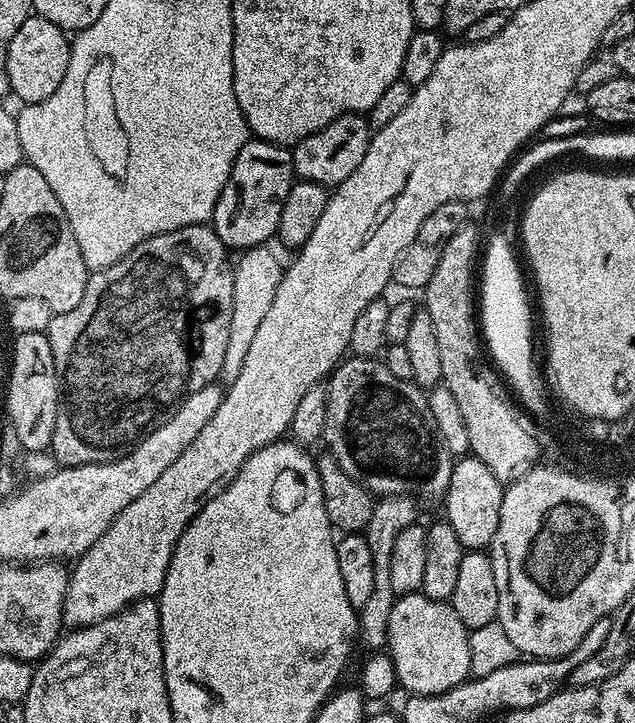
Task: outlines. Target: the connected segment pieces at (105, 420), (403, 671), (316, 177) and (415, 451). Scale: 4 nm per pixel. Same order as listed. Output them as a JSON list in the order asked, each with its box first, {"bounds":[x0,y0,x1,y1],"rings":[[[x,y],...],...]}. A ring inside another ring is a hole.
[{"bounds":[46,224,234,468],"rings":[[[208,224],[182,226],[178,230],[170,230],[143,240],[141,244],[134,246],[134,250],[130,250],[130,254],[126,254],[126,258],[114,262],[108,268],[95,269],[86,282],[86,294],[82,294],[82,302],[78,302],[74,310],[53,315],[46,335],[50,350],[54,354],[56,375],[60,377],[62,385],[62,399],[54,422],[54,438],[50,452],[60,466],[73,468],[79,464],[107,464],[110,460],[120,459],[156,427],[163,408],[181,404],[187,396],[194,394],[194,390],[202,390],[202,386],[217,383],[222,362],[226,358],[226,342],[230,342],[230,314],[234,298],[232,265],[229,249],[224,247],[215,228]]]},{"bounds":[386,591,470,696],"rings":[[[421,591],[401,596],[390,610],[386,652],[392,655],[390,667],[396,671],[399,687],[412,696],[442,695],[469,679],[470,629],[454,614],[451,603],[426,598]]]},{"bounds":[291,112,373,186],"rings":[[[347,112],[345,116],[339,116],[337,120],[330,122],[330,126],[302,138],[291,149],[293,173],[302,180],[318,182],[325,186],[338,185],[346,178],[350,178],[350,174],[354,174],[354,170],[358,170],[358,162],[362,162],[362,158],[366,158],[366,150],[370,146],[373,135],[373,129],[369,128],[367,119],[363,115]]]},{"bounds":[322,356,454,501],"rings":[[[352,356],[351,358],[341,359],[340,363],[332,369],[327,377],[326,387],[328,401],[326,402],[326,420],[322,440],[323,443],[328,443],[327,451],[338,462],[338,466],[342,466],[342,470],[346,470],[346,474],[350,474],[350,478],[357,480],[363,488],[368,489],[376,498],[410,496],[419,498],[421,501],[423,501],[422,499],[439,501],[443,497],[444,492],[450,486],[450,474],[452,473],[454,457],[444,447],[444,442],[440,438],[440,431],[434,426],[434,414],[430,414],[425,389],[419,388],[411,380],[394,378],[394,374],[390,374],[390,370],[386,370],[386,366],[379,359],[367,356]]]}]

